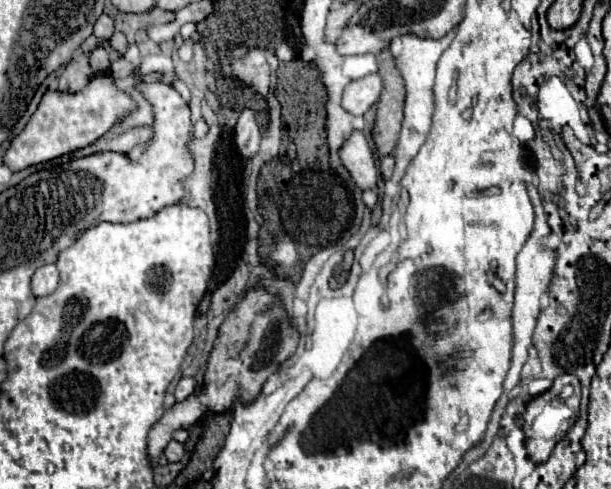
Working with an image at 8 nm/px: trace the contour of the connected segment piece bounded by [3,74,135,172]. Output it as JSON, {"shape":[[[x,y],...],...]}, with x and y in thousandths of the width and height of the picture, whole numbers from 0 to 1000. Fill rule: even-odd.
{"shape":[[[155,151],[149,168],[133,188],[123,188],[123,192],[100,188],[100,184],[77,184],[64,221],[44,249],[41,266],[18,286],[5,327],[21,352],[54,335],[87,327],[93,319],[103,319],[116,307],[126,307],[155,290],[201,233],[208,233],[218,221],[221,221],[221,209],[205,188],[195,188],[175,151]]]}

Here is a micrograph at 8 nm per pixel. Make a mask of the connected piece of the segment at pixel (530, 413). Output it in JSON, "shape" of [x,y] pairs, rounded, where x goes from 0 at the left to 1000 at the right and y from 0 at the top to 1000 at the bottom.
{"shape":[[[938,765],[915,769],[892,806],[879,810],[863,826],[863,838],[856,847],[856,883],[869,941],[876,945],[899,941],[905,916],[912,912],[912,900],[918,900],[918,892],[925,892],[925,883],[931,883],[931,875],[941,867],[948,851],[948,826],[951,826],[951,781]]]}

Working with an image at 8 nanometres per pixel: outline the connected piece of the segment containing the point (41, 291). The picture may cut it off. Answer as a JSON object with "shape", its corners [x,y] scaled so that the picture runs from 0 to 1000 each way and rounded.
{"shape":[[[74,540],[67,548],[61,548],[61,556],[54,560],[51,573],[51,589],[54,589],[54,605],[67,609],[67,605],[80,605],[90,597],[97,581],[97,556],[90,540]]]}

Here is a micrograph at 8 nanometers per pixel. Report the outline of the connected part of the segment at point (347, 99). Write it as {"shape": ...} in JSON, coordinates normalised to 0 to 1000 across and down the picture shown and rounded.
{"shape":[[[607,151],[574,168],[561,188],[561,221],[581,237],[594,237],[624,200],[624,155]]]}

